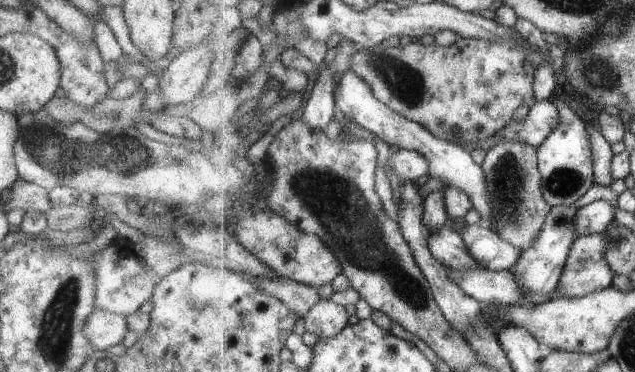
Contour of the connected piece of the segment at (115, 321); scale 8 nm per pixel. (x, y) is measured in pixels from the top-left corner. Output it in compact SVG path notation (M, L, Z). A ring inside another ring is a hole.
M94 310L83 325L83 335L97 351L121 343L127 331L126 316L107 310Z

